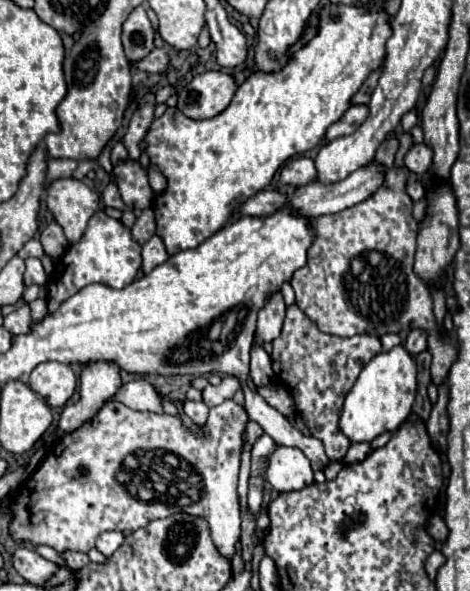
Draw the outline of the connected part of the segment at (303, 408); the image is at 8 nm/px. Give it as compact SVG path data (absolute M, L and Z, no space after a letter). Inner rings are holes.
M297 304L287 308L281 336L273 340L273 354L271 354L273 372L277 380L289 384L289 392L297 404L297 414L307 422L311 434L323 442L325 454L331 460L343 460L351 446L347 436L339 432L339 414L343 408L343 400L353 388L363 366L379 352L381 352L381 342L377 336L361 334L351 338L339 338L339 336L323 334L297 308ZM295 364L301 364L305 372L303 376L297 376L297 372L293 370Z

